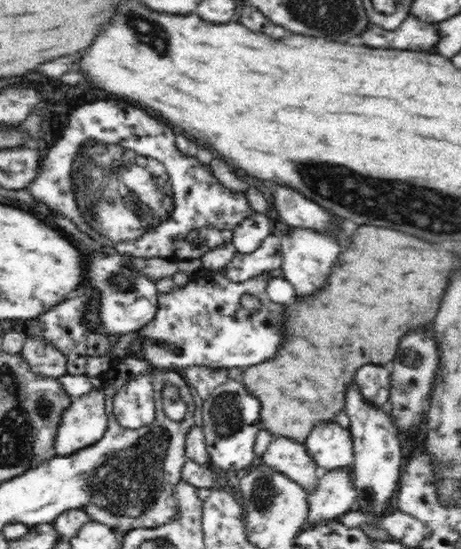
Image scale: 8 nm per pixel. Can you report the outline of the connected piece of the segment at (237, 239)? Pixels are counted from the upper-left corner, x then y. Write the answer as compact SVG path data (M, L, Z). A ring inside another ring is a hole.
M253 213L233 228L231 241L239 252L253 252L267 235L271 235L270 226L266 213Z

